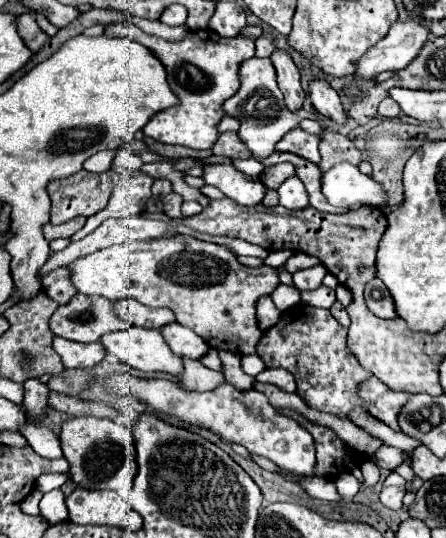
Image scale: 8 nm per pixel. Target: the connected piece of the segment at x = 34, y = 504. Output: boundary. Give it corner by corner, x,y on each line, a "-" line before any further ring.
33,490
33,492
21,502
21,510
23,510
25,514
37,516
37,514
39,514
39,500
41,500
41,496
43,496
41,490

